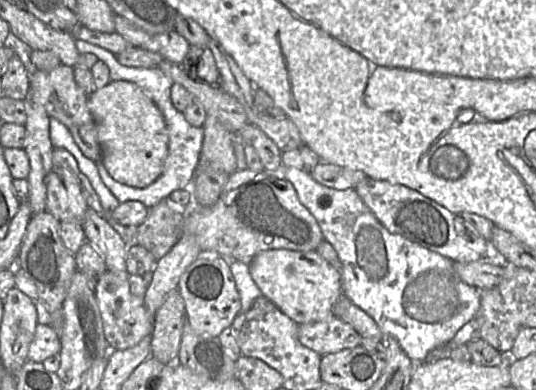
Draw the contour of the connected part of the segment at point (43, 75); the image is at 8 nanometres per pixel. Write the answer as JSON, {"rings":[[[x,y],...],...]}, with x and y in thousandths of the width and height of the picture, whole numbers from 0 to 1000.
{"rings":[[[110,164],[93,182],[62,179],[56,192],[56,251],[75,267],[91,300],[106,305],[131,336],[140,367],[164,408],[188,410],[181,331],[170,287],[164,279],[164,246],[144,218],[138,203],[138,172]]]}

